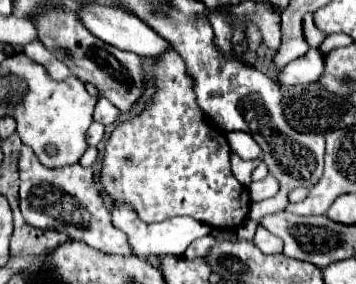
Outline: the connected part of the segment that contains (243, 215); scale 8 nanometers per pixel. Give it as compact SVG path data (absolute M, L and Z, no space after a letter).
M168 44L168 50L162 52L162 56L154 58L152 80L156 92L146 108L132 120L116 124L110 138L106 140L104 156L100 160L100 184L104 192L112 198L114 206L130 206L146 224L162 222L172 216L190 216L202 224L210 224L212 228L238 228L248 218L252 204L250 194L234 178L230 170L230 146L226 134L218 130L198 106L194 80L188 72L184 58L174 50L172 44Z

